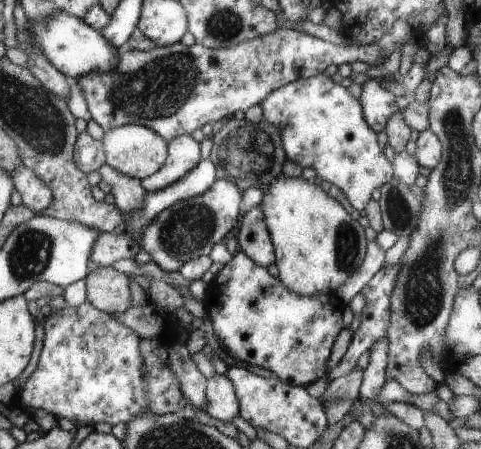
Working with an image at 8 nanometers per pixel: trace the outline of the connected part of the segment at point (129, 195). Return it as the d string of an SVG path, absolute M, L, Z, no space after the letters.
M108 163L102 164L98 172L102 176L102 180L108 182L112 187L109 200L116 203L120 212L130 214L132 210L136 212L144 204L146 191L140 179L120 174L120 172L116 172Z

